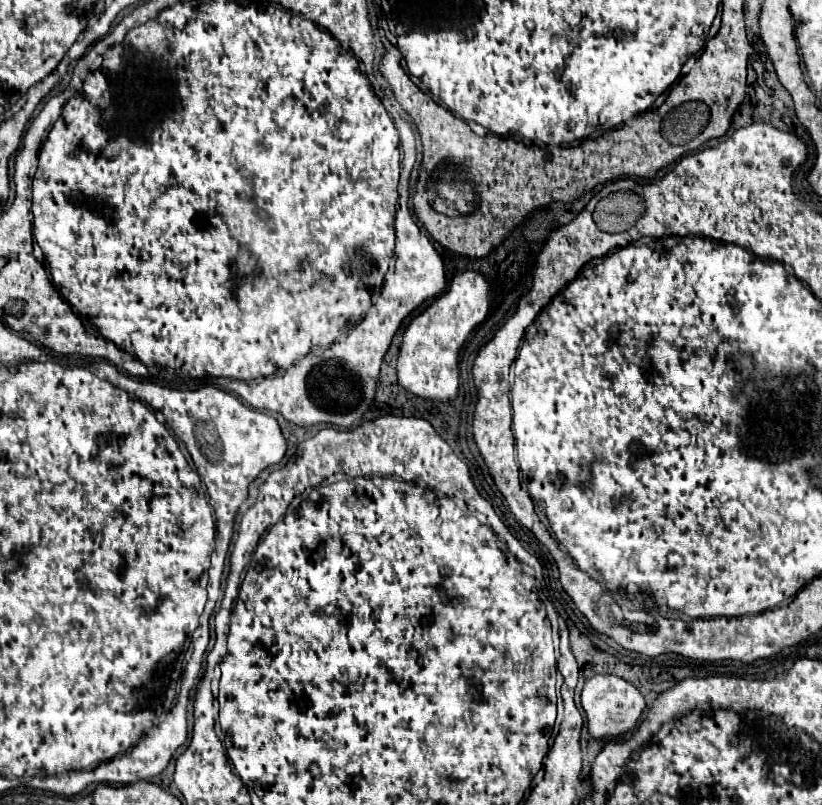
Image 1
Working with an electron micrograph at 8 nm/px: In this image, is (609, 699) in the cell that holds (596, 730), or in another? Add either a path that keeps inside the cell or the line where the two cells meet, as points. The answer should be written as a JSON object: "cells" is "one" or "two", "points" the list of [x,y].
{"cells":"one","points":[[598,715]]}

